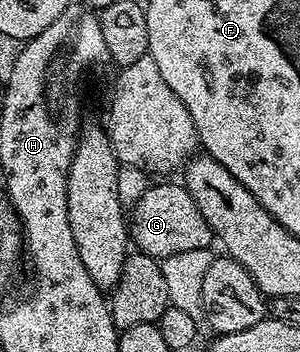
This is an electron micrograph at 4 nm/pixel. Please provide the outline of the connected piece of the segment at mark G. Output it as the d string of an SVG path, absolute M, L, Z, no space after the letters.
M152 184L130 206L129 241L138 252L162 259L185 251L206 249L212 244L213 234L205 215L197 211L197 203L193 203L189 191L182 184Z

